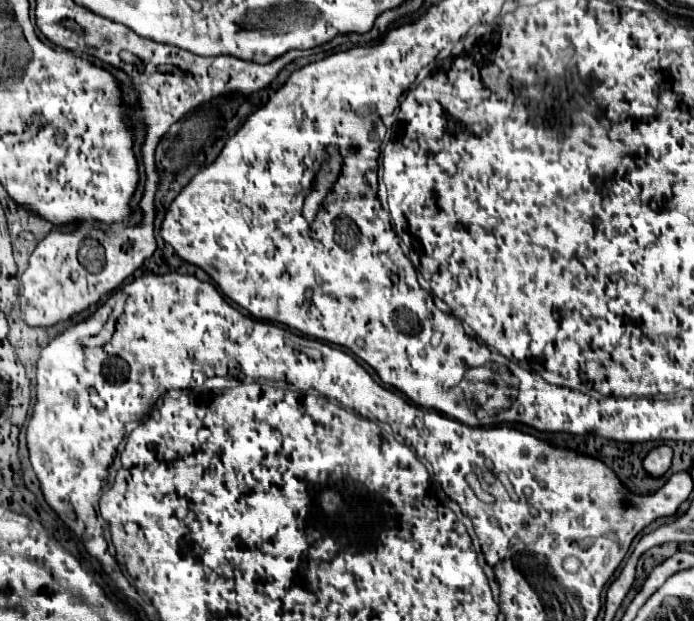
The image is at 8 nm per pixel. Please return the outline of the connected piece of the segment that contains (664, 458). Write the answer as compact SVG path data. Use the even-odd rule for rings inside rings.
M660 445L656 449L652 449L646 457L644 457L644 469L650 477L654 479L660 479L664 477L664 473L670 469L670 463L672 463L672 449L666 447L666 445Z

